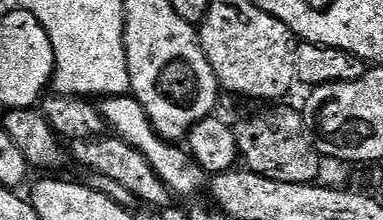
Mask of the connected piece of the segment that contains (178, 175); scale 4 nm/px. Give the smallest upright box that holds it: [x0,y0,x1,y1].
[99,94,206,195]

